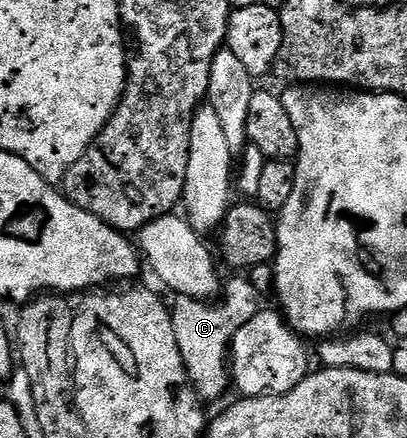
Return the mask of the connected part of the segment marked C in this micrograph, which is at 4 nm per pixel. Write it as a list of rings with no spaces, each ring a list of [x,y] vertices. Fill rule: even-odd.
[[[246,279],[225,280],[224,290],[217,301],[177,296],[170,307],[172,329],[176,329],[176,345],[180,345],[180,357],[184,357],[186,375],[194,392],[203,401],[218,399],[232,383],[232,371],[228,366],[228,348],[233,344],[236,333],[260,309],[258,291]]]

